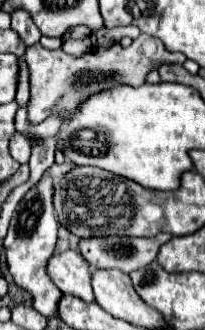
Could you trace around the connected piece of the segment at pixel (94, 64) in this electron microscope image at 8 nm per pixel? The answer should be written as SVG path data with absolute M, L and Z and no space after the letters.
M141 34L137 40L131 42L131 46L123 48L121 44L111 44L107 48L95 46L87 54L75 58L59 50L47 50L39 42L29 46L25 52L25 62L29 66L29 86L31 86L31 100L29 100L29 120L33 124L43 122L53 112L61 116L61 120L69 120L81 102L85 102L89 96L103 92L107 88L115 88L119 84L127 86L141 86L147 80L147 72L159 68L161 64L183 64L185 56L167 52L161 44L161 40Z

